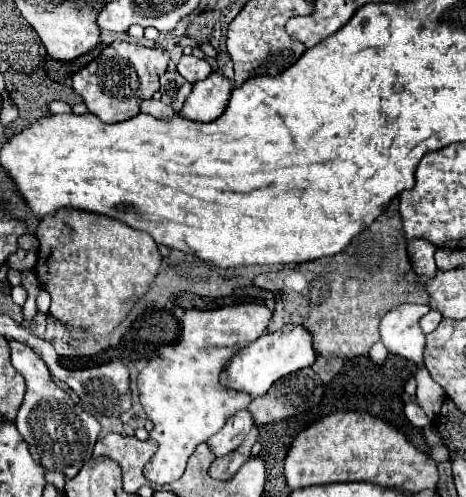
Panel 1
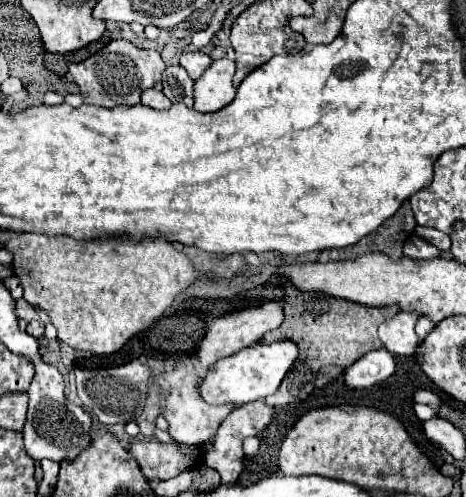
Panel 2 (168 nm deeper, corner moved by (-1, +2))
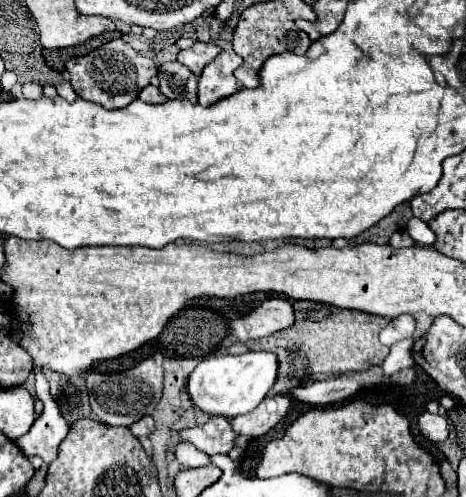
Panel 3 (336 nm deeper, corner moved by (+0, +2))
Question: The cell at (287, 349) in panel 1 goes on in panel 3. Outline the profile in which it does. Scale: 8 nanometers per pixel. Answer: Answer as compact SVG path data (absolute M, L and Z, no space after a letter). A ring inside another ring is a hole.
M248 351L242 355L216 353L204 357L190 373L186 391L194 407L210 417L236 417L252 411L272 389L278 373L278 359L274 353Z

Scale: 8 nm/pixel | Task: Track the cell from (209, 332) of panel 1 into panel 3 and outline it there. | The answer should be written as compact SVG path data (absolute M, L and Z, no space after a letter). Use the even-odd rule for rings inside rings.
M266 299L252 313L230 323L230 333L238 341L268 337L276 331L288 329L294 323L294 309L288 299Z

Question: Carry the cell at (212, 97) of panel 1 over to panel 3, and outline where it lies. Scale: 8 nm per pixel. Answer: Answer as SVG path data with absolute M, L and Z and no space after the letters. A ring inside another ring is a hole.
M222 51L214 61L210 61L198 79L198 103L208 107L232 93L236 93L238 81L234 69L242 65L242 57L234 51Z

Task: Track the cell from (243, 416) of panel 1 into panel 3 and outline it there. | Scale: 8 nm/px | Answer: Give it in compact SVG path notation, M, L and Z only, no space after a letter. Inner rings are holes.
M268 395L254 411L232 419L236 433L246 437L262 437L276 427L292 409L292 399L282 395Z

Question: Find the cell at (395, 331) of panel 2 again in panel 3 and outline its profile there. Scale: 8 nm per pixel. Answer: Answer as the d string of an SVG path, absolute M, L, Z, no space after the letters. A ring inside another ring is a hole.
M400 315L400 317L392 319L386 329L382 329L382 333L380 333L380 343L386 345L386 347L392 347L394 343L398 343L398 341L402 341L402 339L412 337L414 329L416 329L414 317L412 317L412 315Z

